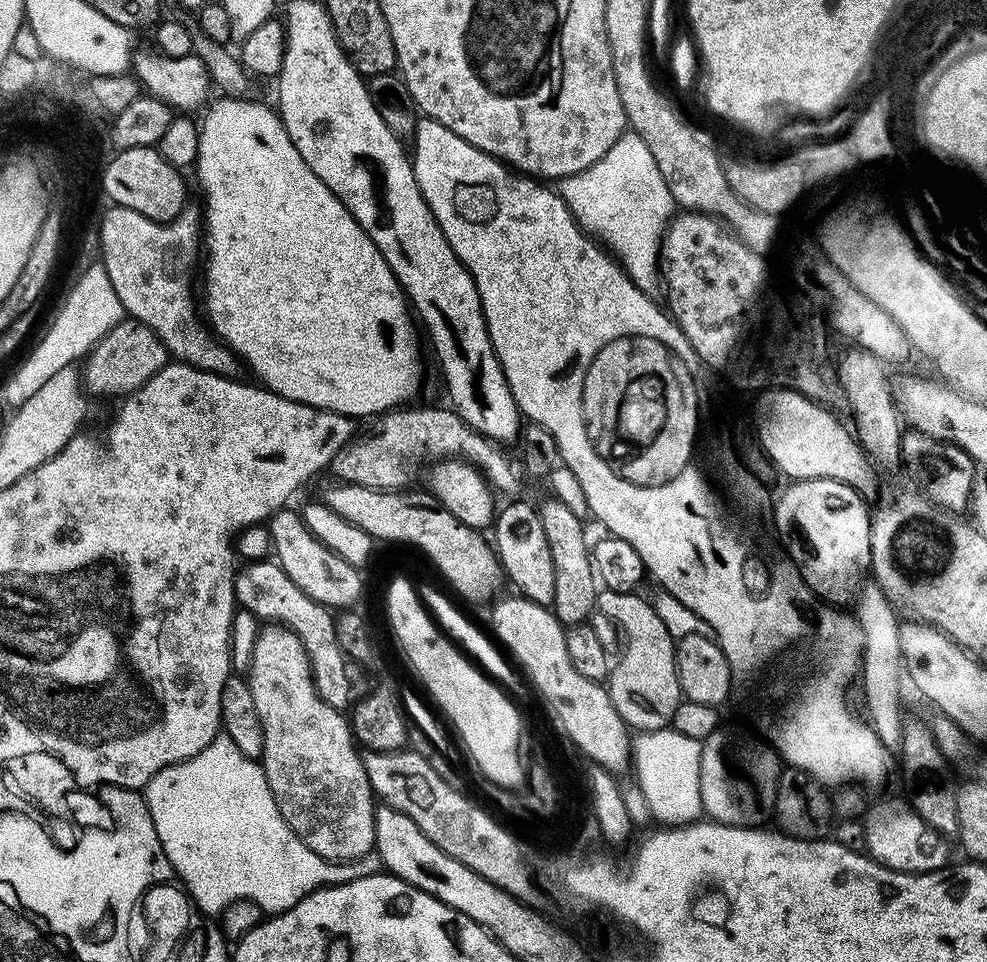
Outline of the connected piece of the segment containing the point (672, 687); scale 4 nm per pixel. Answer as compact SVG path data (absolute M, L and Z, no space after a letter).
M600 590L595 597L598 612L622 629L620 661L611 665L606 680L608 697L629 729L636 728L637 733L656 732L669 727L672 714L678 710L682 699L676 673L674 639L648 600L644 601L632 592L618 591Z

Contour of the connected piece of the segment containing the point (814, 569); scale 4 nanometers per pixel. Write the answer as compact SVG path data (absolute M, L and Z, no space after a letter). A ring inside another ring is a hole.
M812 479L812 480L797 480L787 483L788 485L779 496L774 506L774 526L778 532L778 536L789 556L792 560L797 572L800 574L803 582L818 596L826 600L827 605L836 608L849 607L848 604L855 598L860 590L862 578L872 565L872 549L874 547L874 539L872 540L872 522L870 520L870 512L868 510L869 503L867 499L859 494L855 489L842 483L842 481L834 479Z

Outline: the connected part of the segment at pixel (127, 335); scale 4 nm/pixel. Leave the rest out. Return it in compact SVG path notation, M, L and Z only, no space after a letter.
M125 318L110 329L88 352L82 367L82 383L96 396L131 394L170 363L170 353L158 334L140 320Z

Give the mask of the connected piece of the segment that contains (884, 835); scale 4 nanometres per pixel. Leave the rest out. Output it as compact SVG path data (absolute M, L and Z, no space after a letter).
M884 800L881 804L872 804L863 817L864 840L868 843L867 855L876 863L891 868L894 872L906 872L909 874L936 874L948 860L949 841L939 833L933 831L928 824L922 822L922 818L911 806L911 803L900 800Z

